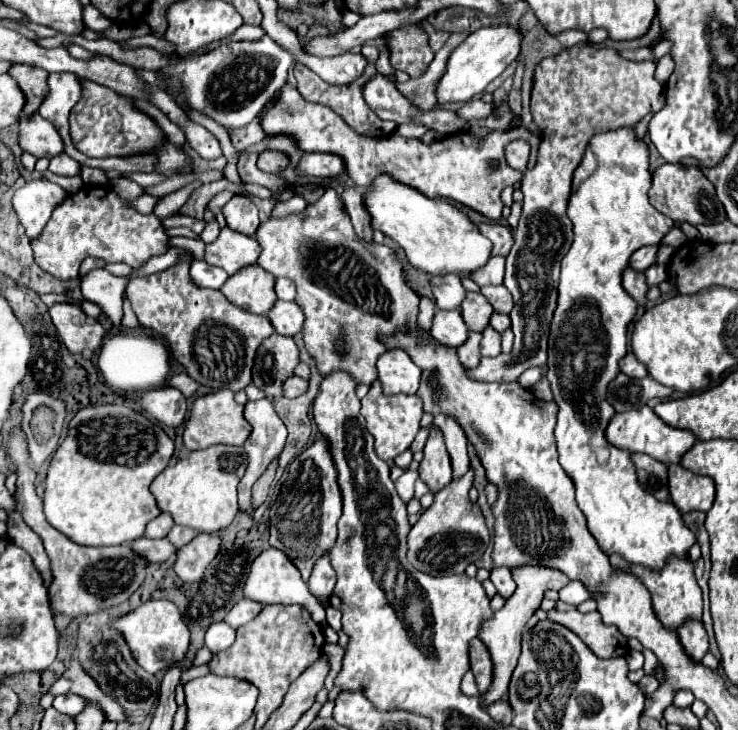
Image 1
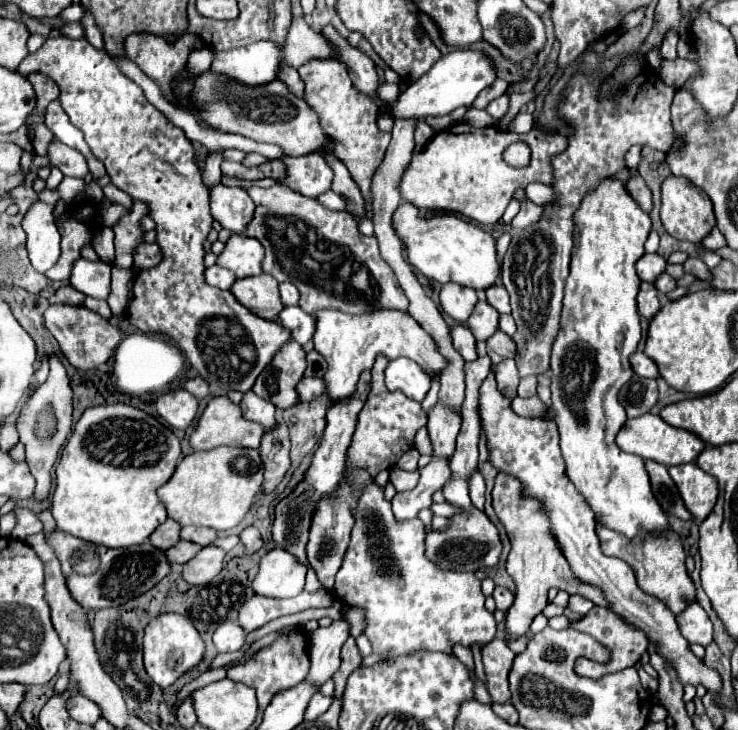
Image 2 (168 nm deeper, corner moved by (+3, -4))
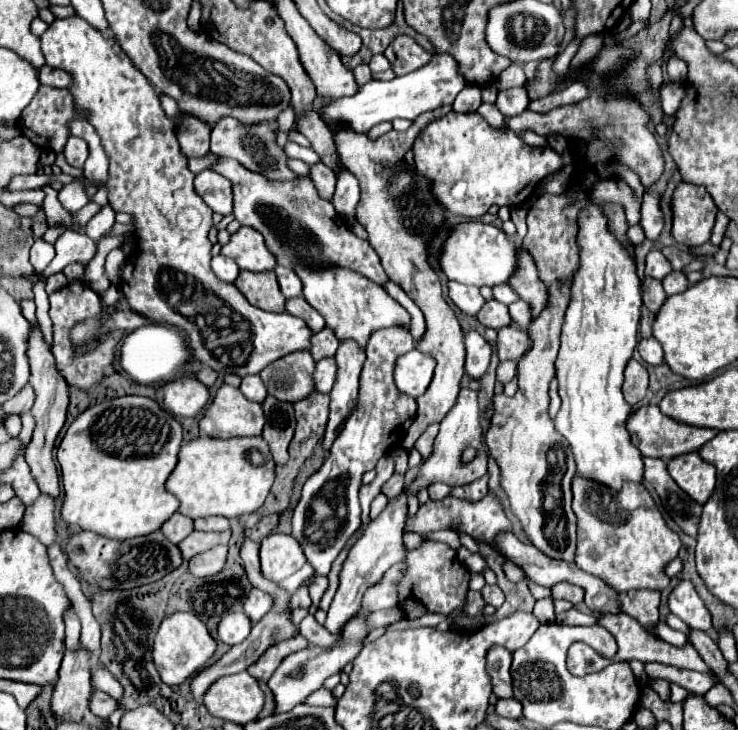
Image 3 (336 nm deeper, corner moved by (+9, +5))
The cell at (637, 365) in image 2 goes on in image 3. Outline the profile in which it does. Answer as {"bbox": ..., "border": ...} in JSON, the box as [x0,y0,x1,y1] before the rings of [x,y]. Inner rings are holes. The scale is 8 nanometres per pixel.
{"bbox":[638,338,664,366],"border":[[[654,338],[640,340],[640,344],[638,344],[638,352],[640,352],[642,360],[648,362],[648,364],[652,364],[652,366],[662,364],[662,356],[664,356],[664,354],[662,354],[662,346],[660,346],[660,342],[656,342]]]}

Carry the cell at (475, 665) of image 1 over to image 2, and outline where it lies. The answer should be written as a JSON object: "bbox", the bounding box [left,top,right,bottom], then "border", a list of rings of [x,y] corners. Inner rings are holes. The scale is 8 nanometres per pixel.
{"bbox":[482,639,514,703],"border":[[[492,639],[482,649],[482,661],[486,667],[486,687],[494,703],[508,703],[510,701],[508,673],[514,661],[512,651],[504,641]]]}

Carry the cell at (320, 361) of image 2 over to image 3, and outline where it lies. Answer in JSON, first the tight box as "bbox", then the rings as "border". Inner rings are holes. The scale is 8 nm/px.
{"bbox":[310,328,338,362],"border":[[[324,328],[320,332],[316,332],[312,336],[312,344],[310,344],[310,354],[312,358],[318,362],[322,360],[324,356],[334,356],[336,354],[336,348],[338,348],[338,340],[334,336],[332,330]]]}

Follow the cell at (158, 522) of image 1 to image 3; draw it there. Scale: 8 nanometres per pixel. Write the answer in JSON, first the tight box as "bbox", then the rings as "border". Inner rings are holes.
{"bbox":[162,512,194,544],"border":[[[180,512],[172,514],[164,524],[162,524],[162,534],[166,534],[166,538],[170,538],[170,542],[178,544],[180,540],[184,540],[194,528],[192,528],[192,518],[182,516]]]}

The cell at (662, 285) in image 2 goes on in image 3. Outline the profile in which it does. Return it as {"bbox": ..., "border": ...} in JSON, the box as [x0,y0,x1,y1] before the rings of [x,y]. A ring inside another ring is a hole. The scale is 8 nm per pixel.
{"bbox":[662,272,690,296],"border":[[[670,272],[670,274],[662,280],[662,286],[664,286],[666,294],[672,296],[672,294],[678,294],[678,292],[684,292],[690,284],[688,284],[688,280],[686,280],[686,276],[684,276],[682,272]]]}

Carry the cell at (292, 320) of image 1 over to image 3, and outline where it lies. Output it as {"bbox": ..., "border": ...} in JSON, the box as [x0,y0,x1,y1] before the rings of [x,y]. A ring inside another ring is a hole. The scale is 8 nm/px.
{"bbox":[286,296,324,332],"border":[[[302,296],[286,300],[286,312],[292,314],[292,316],[302,318],[310,326],[312,332],[320,332],[324,328],[324,318]]]}

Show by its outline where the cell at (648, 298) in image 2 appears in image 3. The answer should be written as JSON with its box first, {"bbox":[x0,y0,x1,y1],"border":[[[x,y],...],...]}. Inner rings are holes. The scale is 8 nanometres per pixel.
{"bbox":[642,278,666,312],"border":[[[644,278],[642,282],[642,302],[644,306],[650,310],[650,312],[658,312],[660,306],[664,304],[666,300],[666,292],[660,284],[660,280],[654,280],[654,278]]]}

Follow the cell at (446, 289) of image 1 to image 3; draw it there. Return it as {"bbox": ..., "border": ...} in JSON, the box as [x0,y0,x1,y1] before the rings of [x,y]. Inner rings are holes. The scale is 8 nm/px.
{"bbox":[448,282,486,316],"border":[[[448,282],[448,296],[464,314],[470,316],[474,316],[486,302],[476,286],[466,286],[460,282]]]}

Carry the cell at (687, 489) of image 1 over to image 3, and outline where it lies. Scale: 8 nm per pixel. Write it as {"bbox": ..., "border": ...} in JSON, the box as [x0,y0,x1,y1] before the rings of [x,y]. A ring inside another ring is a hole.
{"bbox":[668,452,716,504],"border":[[[698,452],[676,456],[668,462],[674,482],[696,502],[704,504],[716,486],[716,468],[700,458]]]}

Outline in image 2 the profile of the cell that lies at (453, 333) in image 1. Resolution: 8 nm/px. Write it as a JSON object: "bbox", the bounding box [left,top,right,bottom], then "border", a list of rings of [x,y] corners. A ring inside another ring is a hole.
{"bbox":[452,325,478,361],"border":[[[454,325],[452,327],[452,339],[454,339],[454,347],[460,351],[460,355],[466,361],[474,361],[478,359],[478,351],[476,351],[476,339],[472,335],[472,331],[464,325]]]}

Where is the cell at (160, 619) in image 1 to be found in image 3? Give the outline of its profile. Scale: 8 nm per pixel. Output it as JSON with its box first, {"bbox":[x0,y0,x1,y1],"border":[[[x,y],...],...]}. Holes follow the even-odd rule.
{"bbox":[152,612,216,686],"border":[[[174,612],[162,620],[162,626],[158,626],[158,634],[154,636],[152,646],[152,662],[162,682],[168,686],[176,686],[194,676],[200,668],[204,668],[214,652],[216,640],[208,634],[204,622],[190,612]]]}

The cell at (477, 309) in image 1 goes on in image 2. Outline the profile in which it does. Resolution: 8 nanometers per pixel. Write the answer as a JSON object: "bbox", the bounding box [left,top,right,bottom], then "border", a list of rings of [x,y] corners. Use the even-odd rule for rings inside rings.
{"bbox":[466,301,500,341],"border":[[[480,301],[476,305],[474,315],[468,319],[466,325],[476,335],[478,341],[486,341],[488,337],[492,337],[498,331],[498,319],[500,319],[500,313],[492,305]]]}

